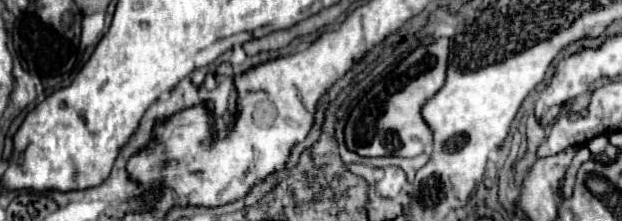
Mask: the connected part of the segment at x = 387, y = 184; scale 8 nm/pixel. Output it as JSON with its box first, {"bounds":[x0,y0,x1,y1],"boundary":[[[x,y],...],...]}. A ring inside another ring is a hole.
{"bounds":[377,166,407,198],"boundary":[[[389,166],[389,168],[385,168],[383,180],[377,182],[377,190],[385,198],[395,198],[403,190],[405,182],[407,182],[405,172],[401,168],[397,168],[397,166]]]}

